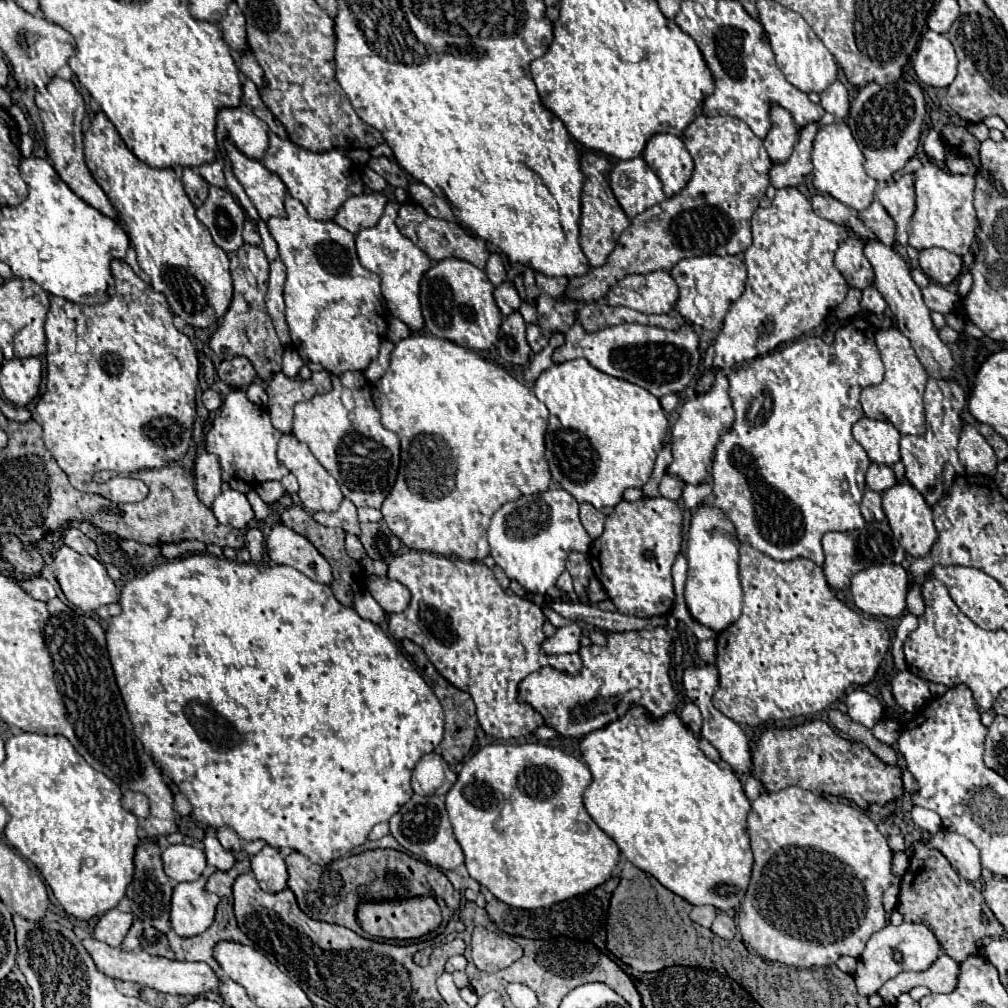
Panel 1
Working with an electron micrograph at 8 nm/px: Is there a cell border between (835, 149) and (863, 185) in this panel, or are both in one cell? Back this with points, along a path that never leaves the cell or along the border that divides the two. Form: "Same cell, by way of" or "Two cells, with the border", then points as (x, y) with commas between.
Same cell, by way of (850, 186)

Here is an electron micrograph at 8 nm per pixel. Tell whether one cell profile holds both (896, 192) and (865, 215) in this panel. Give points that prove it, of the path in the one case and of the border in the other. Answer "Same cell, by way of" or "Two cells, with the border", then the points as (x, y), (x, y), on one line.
Two cells, with the border (876, 198), (880, 201), (880, 204), (884, 206), (886, 212), (888, 212), (888, 214), (892, 217), (892, 220), (894, 220), (895, 222), (895, 245)

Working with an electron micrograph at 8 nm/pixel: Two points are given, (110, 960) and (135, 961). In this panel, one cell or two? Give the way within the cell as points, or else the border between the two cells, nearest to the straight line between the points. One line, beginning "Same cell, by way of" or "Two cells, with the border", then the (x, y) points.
Same cell, by way of (122, 965)

